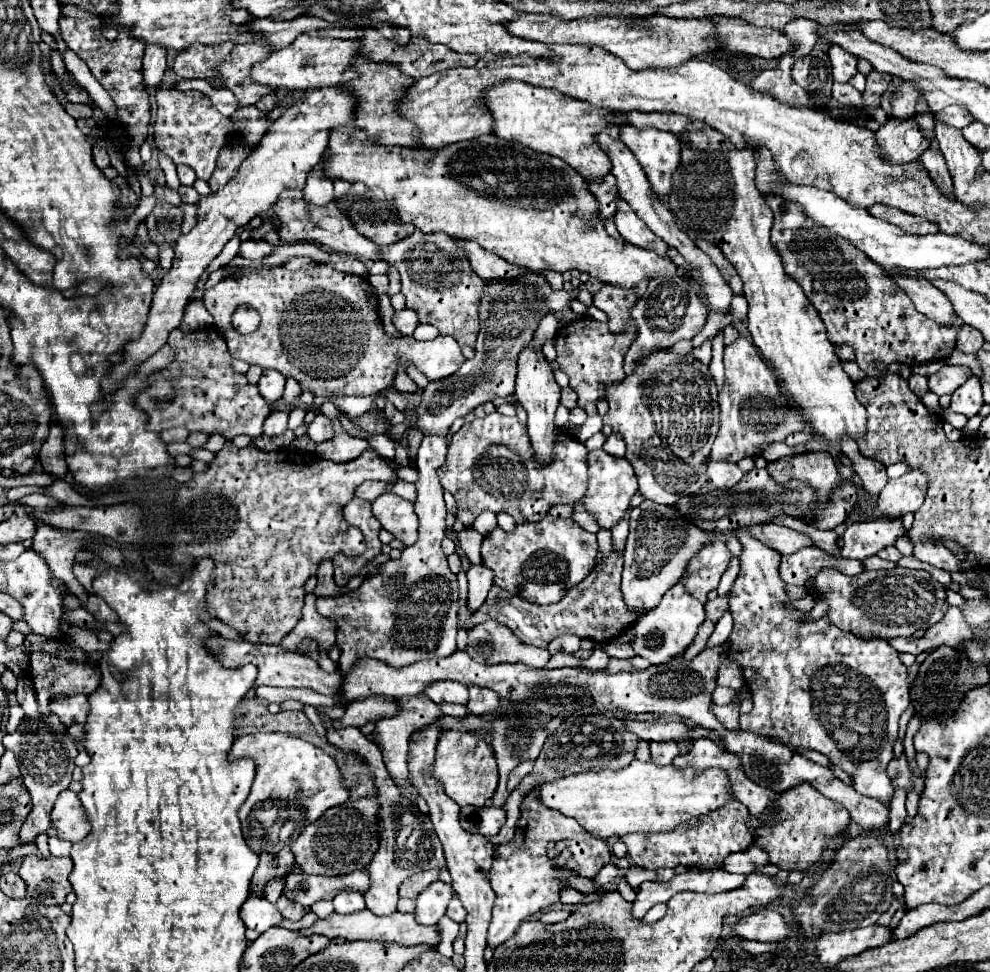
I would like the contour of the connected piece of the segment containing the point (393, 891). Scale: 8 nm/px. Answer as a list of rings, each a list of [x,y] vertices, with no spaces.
[[[317,709],[317,713],[319,713],[321,723],[323,723],[325,731],[327,731],[327,741],[331,745],[339,747],[339,749],[359,753],[369,763],[371,773],[375,777],[377,793],[379,793],[379,799],[381,799],[381,809],[379,809],[381,845],[379,845],[379,851],[375,853],[373,861],[367,867],[367,873],[371,877],[371,889],[367,889],[367,893],[363,897],[365,897],[367,907],[375,915],[391,915],[391,913],[397,911],[397,901],[399,901],[397,889],[399,889],[401,881],[405,881],[409,875],[419,873],[423,869],[433,869],[433,867],[445,865],[443,845],[441,845],[441,841],[439,841],[439,837],[437,837],[437,833],[435,833],[435,829],[431,825],[429,815],[421,813],[417,809],[417,805],[413,801],[409,801],[407,797],[403,797],[399,793],[399,789],[395,787],[395,783],[393,783],[393,779],[391,779],[385,763],[383,763],[379,747],[371,739],[367,739],[359,729],[355,729],[355,727],[335,729],[331,717],[327,717],[319,709]]]

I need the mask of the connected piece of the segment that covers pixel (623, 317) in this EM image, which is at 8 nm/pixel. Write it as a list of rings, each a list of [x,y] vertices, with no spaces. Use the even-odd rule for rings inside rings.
[[[643,279],[635,289],[617,289],[615,285],[603,285],[595,295],[593,295],[593,305],[609,315],[609,329],[613,333],[619,333],[623,325],[627,323],[629,307],[645,293],[647,279]]]

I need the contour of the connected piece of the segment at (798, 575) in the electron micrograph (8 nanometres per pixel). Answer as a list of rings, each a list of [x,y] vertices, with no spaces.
[[[805,547],[781,559],[779,575],[789,585],[805,585],[809,577],[813,577],[821,567],[833,567],[847,575],[857,575],[865,571],[861,561],[851,561],[841,555],[831,555],[819,547]]]

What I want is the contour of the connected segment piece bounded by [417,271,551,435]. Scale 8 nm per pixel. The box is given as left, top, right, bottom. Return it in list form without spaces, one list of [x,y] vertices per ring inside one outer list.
[[[527,271],[517,281],[487,281],[483,287],[481,303],[479,303],[479,321],[481,321],[481,331],[477,337],[475,345],[475,357],[465,361],[461,369],[449,377],[443,377],[439,381],[431,381],[423,393],[421,393],[421,405],[419,405],[419,419],[417,425],[425,435],[441,435],[447,433],[451,423],[457,417],[463,417],[471,413],[479,403],[493,401],[495,397],[503,397],[513,393],[515,389],[515,375],[517,375],[517,357],[519,353],[531,343],[533,333],[539,327],[539,321],[551,313],[549,309],[549,293],[551,285],[547,279],[535,271]]]

